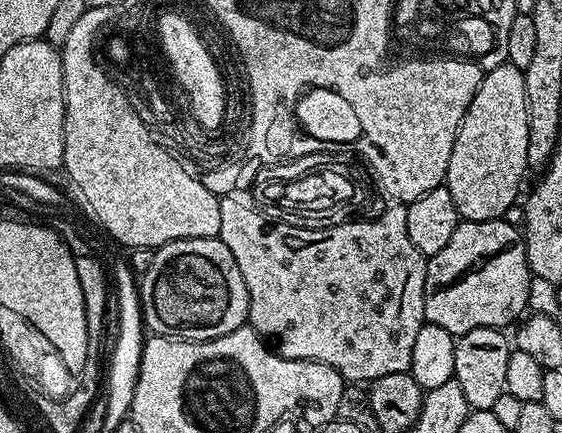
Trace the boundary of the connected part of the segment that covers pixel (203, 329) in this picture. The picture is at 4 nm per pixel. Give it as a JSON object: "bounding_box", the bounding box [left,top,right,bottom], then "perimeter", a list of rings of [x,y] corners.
{"bounding_box":[140,238,250,342],"perimeter":[[[181,238],[175,242],[165,242],[154,250],[152,268],[141,275],[140,293],[142,320],[151,335],[164,338],[183,338],[189,342],[212,340],[224,336],[236,328],[247,325],[250,312],[250,297],[240,276],[240,268],[222,243],[221,238]]]}

